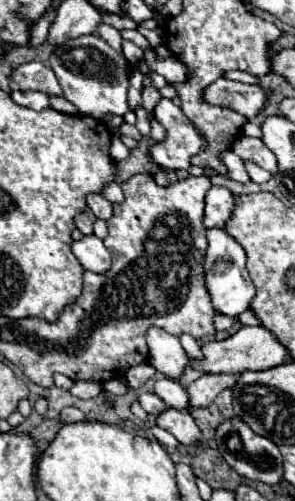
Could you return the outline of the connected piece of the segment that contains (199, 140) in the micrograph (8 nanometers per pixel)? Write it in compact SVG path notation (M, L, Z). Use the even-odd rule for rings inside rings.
M160 99L154 117L164 125L168 137L152 149L152 159L166 169L188 169L190 157L206 149L206 139L170 99Z

